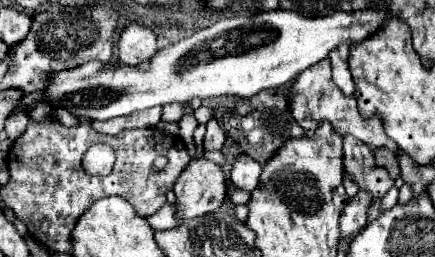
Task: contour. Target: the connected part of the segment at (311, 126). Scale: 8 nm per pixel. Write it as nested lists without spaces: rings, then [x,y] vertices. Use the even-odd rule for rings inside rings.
[[[322,60],[320,64],[314,64],[312,68],[304,70],[294,88],[292,88],[292,96],[290,96],[290,102],[292,102],[292,116],[296,118],[296,122],[304,128],[304,136],[306,138],[314,138],[314,132],[318,130],[318,126],[322,122],[330,122],[334,132],[338,136],[354,136],[358,140],[362,140],[370,150],[378,150],[378,148],[388,148],[392,150],[394,154],[400,154],[400,148],[396,148],[396,144],[392,144],[392,140],[388,140],[386,132],[384,132],[384,126],[382,126],[382,120],[380,118],[370,118],[370,120],[364,120],[358,112],[358,106],[356,106],[356,98],[354,96],[346,96],[340,92],[340,88],[336,88],[336,84],[332,82],[332,76],[330,76],[330,60]]]

